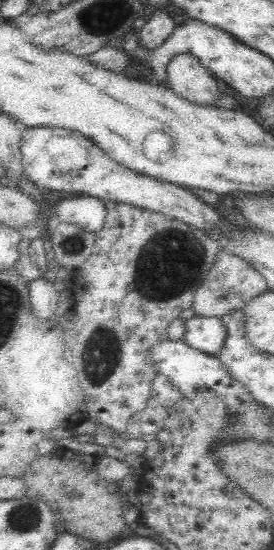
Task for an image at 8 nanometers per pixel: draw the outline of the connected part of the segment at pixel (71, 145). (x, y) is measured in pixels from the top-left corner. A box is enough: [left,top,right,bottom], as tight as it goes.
[20,128,233,231]

